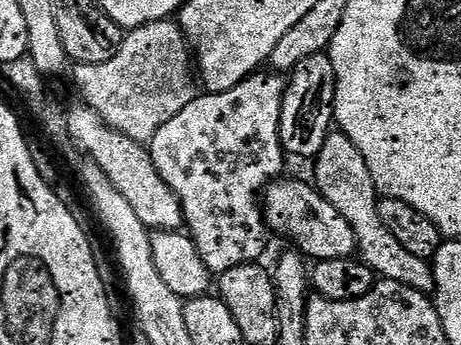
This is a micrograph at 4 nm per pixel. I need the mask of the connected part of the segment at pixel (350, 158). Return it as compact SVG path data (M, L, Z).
M338 129L332 130L330 137L321 145L321 153L313 160L315 166L314 186L320 195L353 225L353 233L358 254L364 263L375 270L379 279L397 281L401 285L409 285L418 291L428 293L435 290L435 272L428 260L417 257L417 253L409 253L393 233L381 221L379 212L380 194L375 190L375 182L369 173L369 165L365 165L365 157L361 157L361 149L353 145L353 141Z

